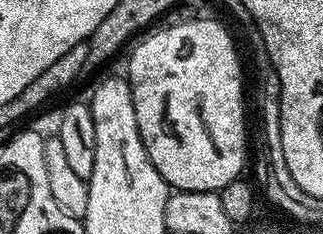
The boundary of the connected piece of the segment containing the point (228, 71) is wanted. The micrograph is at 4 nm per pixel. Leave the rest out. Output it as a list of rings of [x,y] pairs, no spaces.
[[[193,17],[190,23],[177,23],[174,27],[163,28],[162,31],[150,30],[140,40],[142,43],[129,55],[127,78],[129,87],[133,90],[135,121],[139,125],[139,137],[147,149],[147,157],[151,165],[155,165],[155,169],[165,178],[170,188],[178,191],[216,191],[220,193],[228,183],[242,178],[244,172],[241,170],[245,167],[245,87],[241,84],[241,59],[237,56],[237,47],[233,44],[228,29],[213,19],[203,18],[207,17]]]

